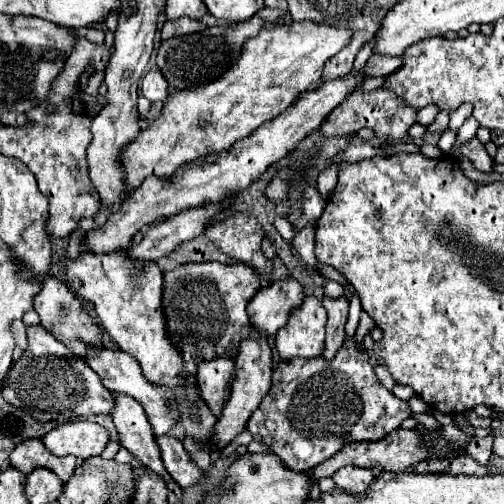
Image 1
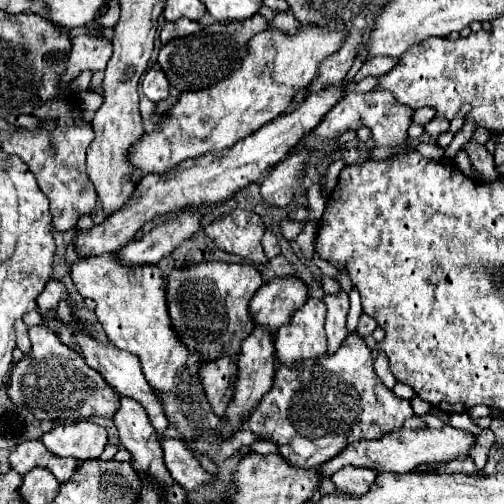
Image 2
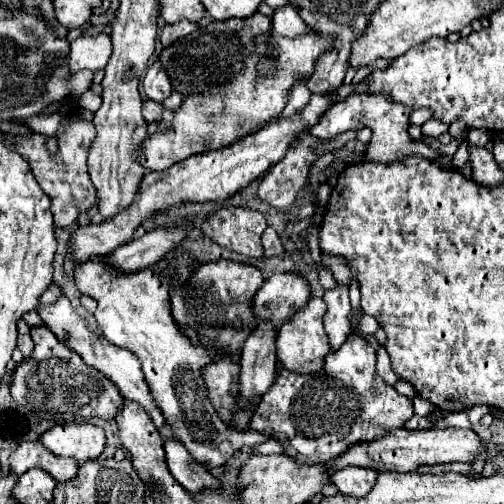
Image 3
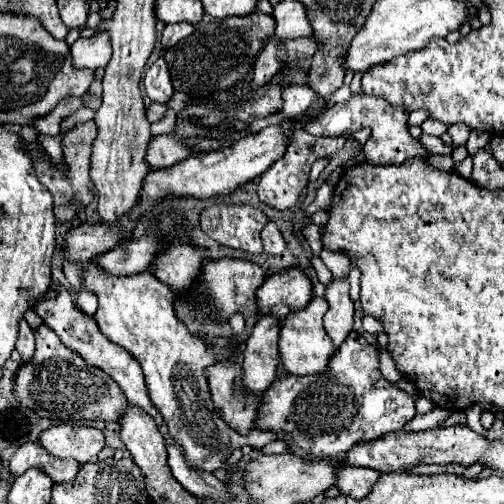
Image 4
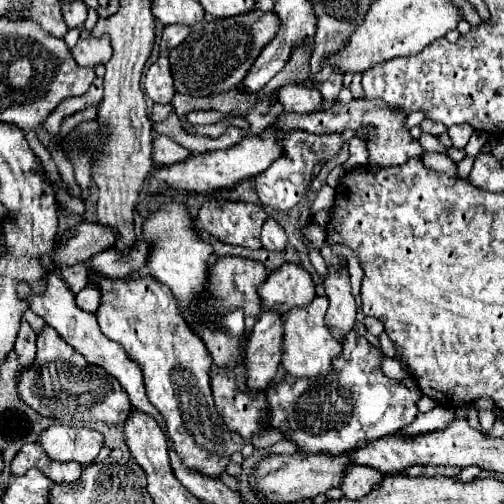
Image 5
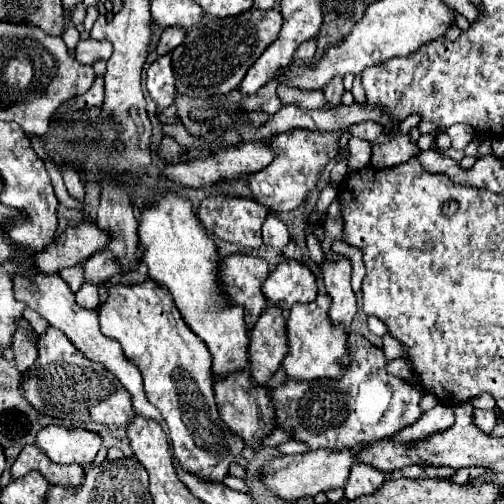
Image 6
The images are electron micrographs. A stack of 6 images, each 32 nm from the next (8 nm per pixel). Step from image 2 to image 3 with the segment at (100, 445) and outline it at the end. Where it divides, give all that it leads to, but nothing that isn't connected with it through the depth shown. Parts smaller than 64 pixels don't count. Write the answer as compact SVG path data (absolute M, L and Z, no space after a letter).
M94 424L54 426L40 440L54 456L70 456L78 462L96 460L106 446L104 430Z

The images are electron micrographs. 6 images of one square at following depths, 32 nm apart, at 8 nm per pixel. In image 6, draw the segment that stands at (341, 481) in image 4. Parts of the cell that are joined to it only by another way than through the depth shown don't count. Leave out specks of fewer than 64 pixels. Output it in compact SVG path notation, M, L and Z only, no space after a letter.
M352 464L352 472L344 486L344 496L348 500L356 500L360 496L372 494L378 490L386 480L386 474L368 466L368 464Z

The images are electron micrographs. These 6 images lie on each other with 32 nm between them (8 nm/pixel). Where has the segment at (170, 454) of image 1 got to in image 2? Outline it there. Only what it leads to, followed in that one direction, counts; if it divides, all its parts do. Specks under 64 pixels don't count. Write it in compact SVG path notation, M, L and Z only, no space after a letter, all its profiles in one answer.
M160 436L160 442L168 472L184 490L194 490L196 486L212 480L212 476L202 470L202 466L198 464L194 454L186 448L182 440Z

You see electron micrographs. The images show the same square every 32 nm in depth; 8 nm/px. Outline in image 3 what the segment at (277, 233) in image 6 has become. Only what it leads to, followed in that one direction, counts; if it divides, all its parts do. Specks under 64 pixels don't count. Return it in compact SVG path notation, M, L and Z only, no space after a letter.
M268 226L264 230L264 234L262 234L262 246L264 246L264 254L268 258L270 256L278 256L278 254L284 252L282 250L282 242L280 242L280 238L278 238L278 234L276 234L276 230L272 226Z

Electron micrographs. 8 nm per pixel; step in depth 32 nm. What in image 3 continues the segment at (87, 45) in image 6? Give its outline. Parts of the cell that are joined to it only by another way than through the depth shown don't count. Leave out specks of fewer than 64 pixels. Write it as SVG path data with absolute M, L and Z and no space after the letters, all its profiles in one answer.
M78 36L72 42L70 52L70 72L78 70L104 70L106 62L110 60L112 44L108 36Z

